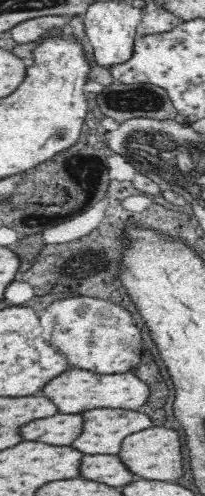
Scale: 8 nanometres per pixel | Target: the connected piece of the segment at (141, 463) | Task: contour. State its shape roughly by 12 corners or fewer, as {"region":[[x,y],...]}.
{"region":[[176,430],[124,440],[120,458],[146,480],[184,474]]}

